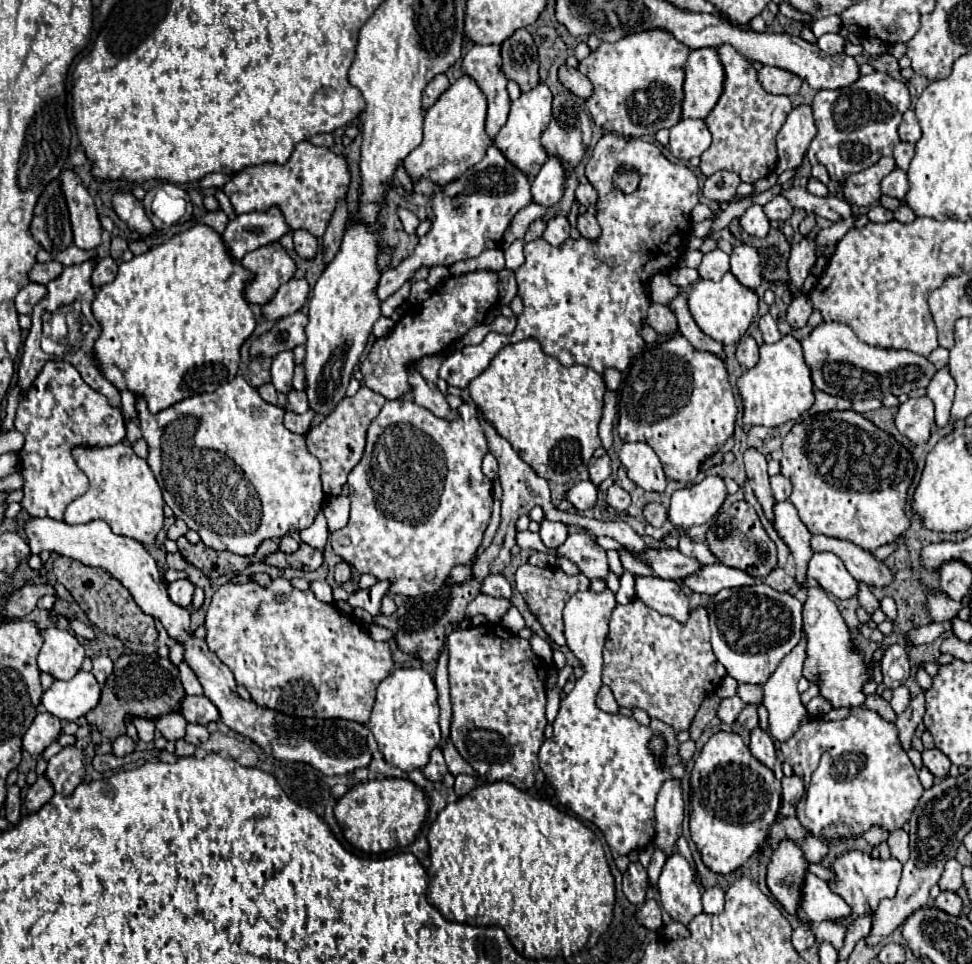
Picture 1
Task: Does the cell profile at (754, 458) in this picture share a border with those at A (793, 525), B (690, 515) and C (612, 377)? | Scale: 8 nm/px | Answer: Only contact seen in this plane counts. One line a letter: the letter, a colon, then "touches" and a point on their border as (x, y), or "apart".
A: touches (772, 511)
B: apart
C: apart

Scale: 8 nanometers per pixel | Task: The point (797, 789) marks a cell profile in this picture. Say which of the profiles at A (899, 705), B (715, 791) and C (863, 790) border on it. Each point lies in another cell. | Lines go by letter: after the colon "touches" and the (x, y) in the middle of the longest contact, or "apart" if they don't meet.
A: apart
B: touches (780, 799)
C: touches (799, 801)

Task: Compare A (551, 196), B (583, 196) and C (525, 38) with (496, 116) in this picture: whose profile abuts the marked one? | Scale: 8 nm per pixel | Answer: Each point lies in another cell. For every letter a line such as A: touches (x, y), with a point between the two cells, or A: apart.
A: apart
B: apart
C: touches (501, 64)

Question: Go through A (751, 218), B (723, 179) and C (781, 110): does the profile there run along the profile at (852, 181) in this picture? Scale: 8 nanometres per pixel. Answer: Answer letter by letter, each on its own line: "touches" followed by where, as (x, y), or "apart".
A: apart
B: apart
C: apart

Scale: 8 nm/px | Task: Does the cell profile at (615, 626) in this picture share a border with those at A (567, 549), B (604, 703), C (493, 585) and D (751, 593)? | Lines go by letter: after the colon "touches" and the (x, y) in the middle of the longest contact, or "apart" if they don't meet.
A: apart
B: touches (612, 693)
C: apart
D: touches (711, 644)

